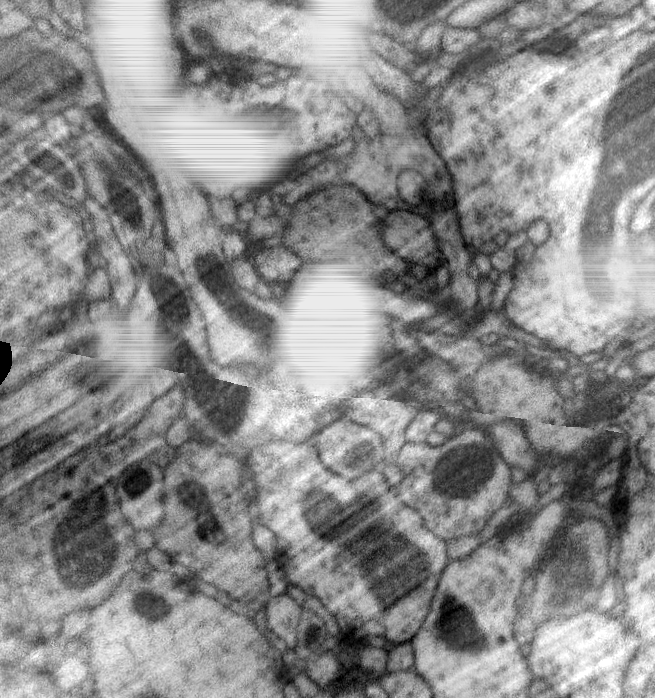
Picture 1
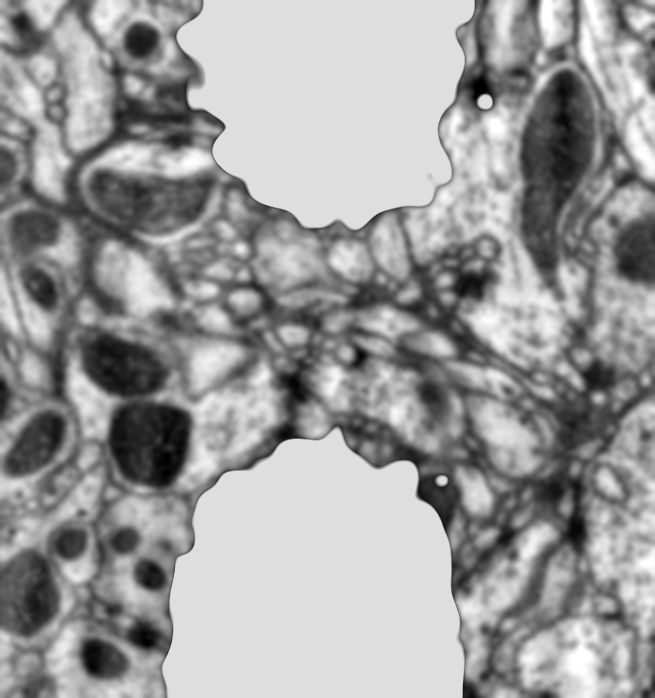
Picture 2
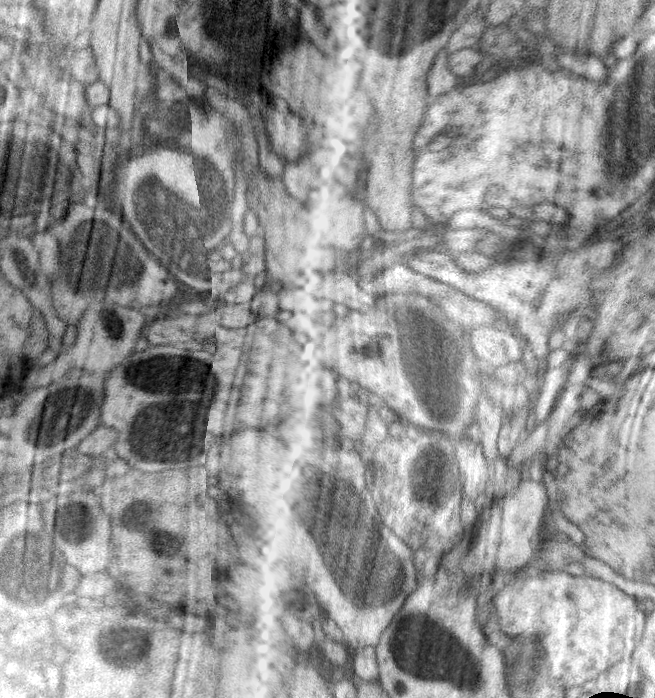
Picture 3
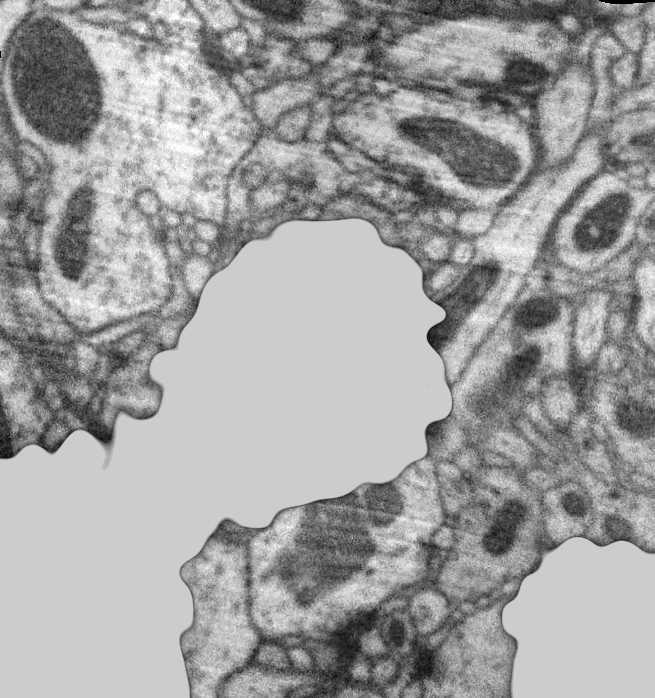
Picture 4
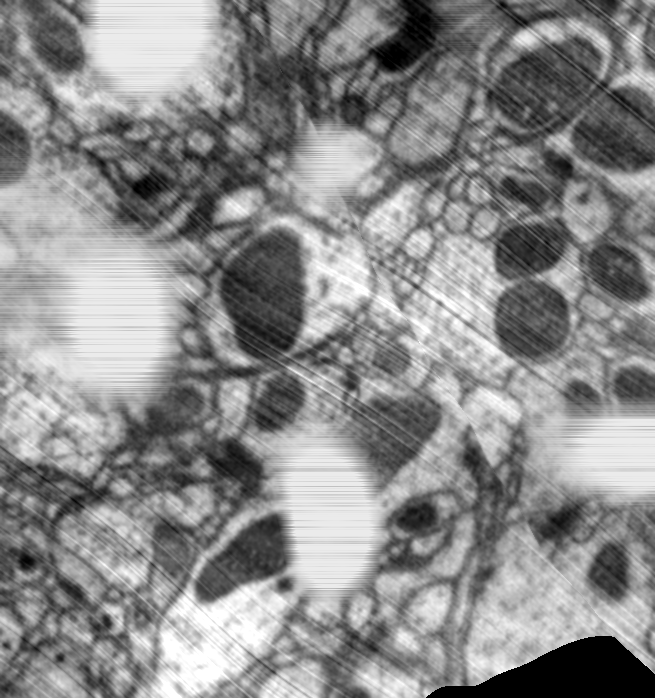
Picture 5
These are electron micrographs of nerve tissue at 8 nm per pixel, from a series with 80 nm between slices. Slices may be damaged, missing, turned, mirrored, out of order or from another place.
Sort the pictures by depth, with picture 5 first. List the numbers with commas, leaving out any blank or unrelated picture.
5, 3, 2, 1, 4

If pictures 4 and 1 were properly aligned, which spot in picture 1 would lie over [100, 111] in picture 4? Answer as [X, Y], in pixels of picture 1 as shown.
[606, 129]

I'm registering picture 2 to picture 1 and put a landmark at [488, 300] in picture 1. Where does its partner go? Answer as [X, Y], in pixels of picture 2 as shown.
[442, 314]

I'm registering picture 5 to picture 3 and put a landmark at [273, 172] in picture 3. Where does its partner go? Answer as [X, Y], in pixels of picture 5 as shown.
[429, 74]

